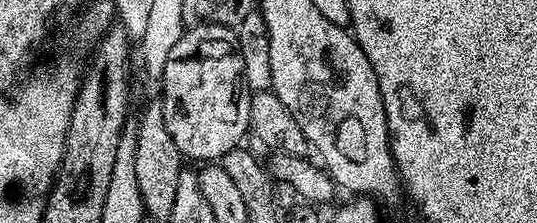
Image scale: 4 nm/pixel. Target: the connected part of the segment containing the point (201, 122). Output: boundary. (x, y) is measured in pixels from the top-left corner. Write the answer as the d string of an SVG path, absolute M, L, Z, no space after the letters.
M212 23L186 28L181 41L177 41L177 45L173 45L173 50L169 52L169 61L165 61L161 86L165 129L169 129L169 137L173 137L177 149L188 160L219 161L230 150L238 148L244 142L243 138L248 138L252 92L243 81L243 58L239 48L239 36L232 28Z

